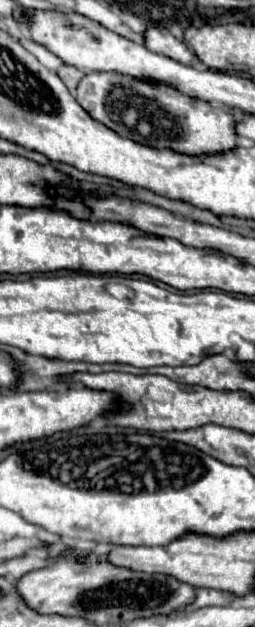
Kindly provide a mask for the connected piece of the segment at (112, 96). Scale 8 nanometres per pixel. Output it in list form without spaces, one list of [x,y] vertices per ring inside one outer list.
[[[91,72],[77,86],[77,102],[117,134],[153,148],[171,148],[193,156],[235,148],[235,114],[189,98],[161,82],[145,82],[117,72]]]

